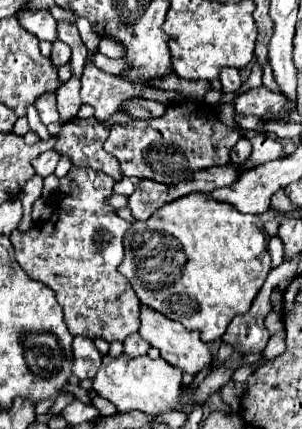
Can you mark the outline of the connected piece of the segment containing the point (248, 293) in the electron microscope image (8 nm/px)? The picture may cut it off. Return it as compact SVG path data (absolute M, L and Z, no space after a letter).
M189 193L163 205L149 219L135 221L129 227L125 235L125 261L119 265L119 271L131 281L143 305L183 323L189 331L199 329L205 343L215 341L225 333L235 315L249 311L271 271L271 255L267 251L269 237L257 219L257 215L239 213L229 203L211 201L201 193Z

